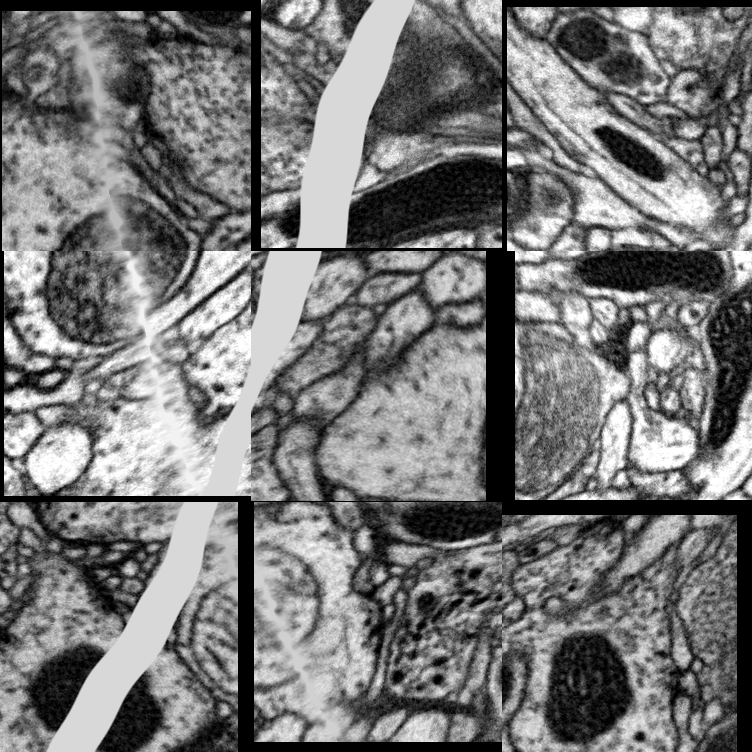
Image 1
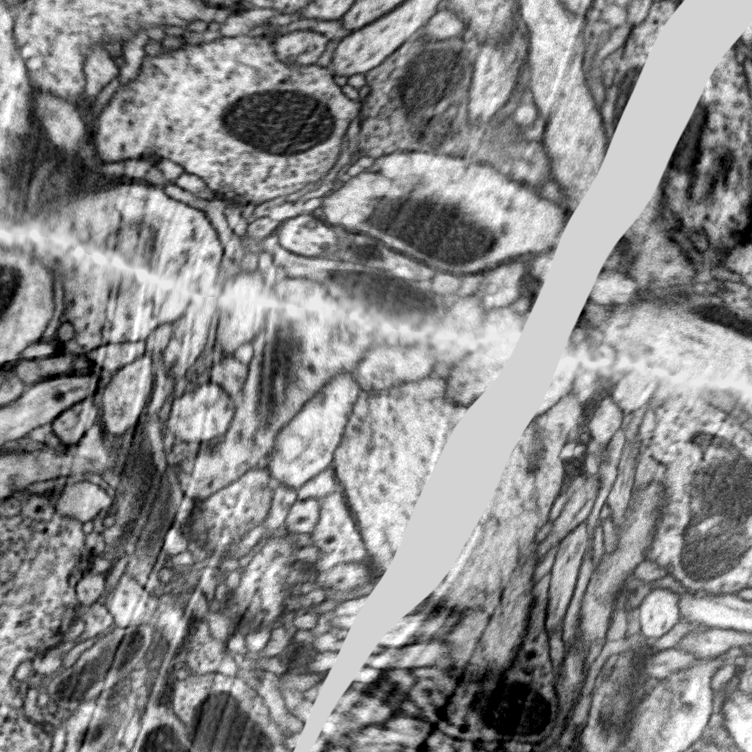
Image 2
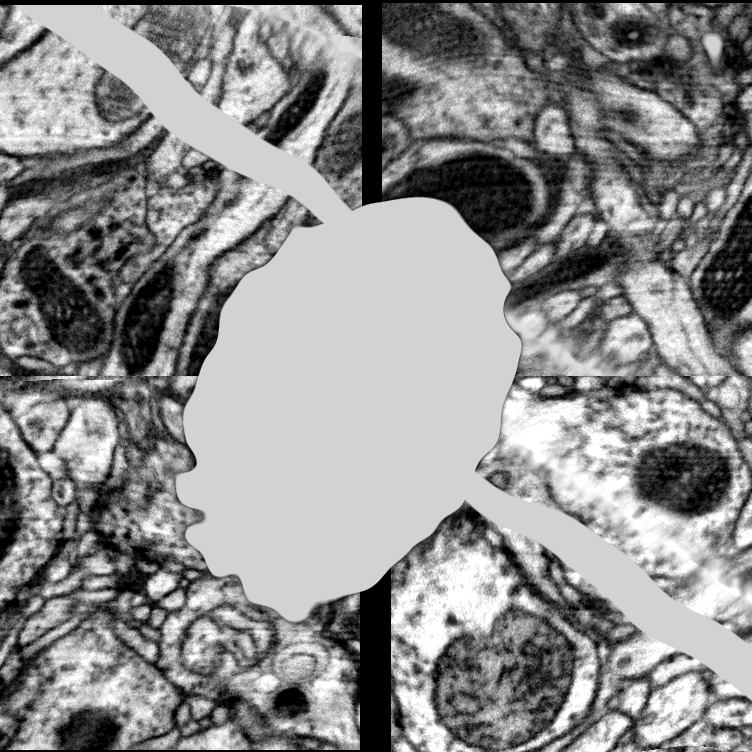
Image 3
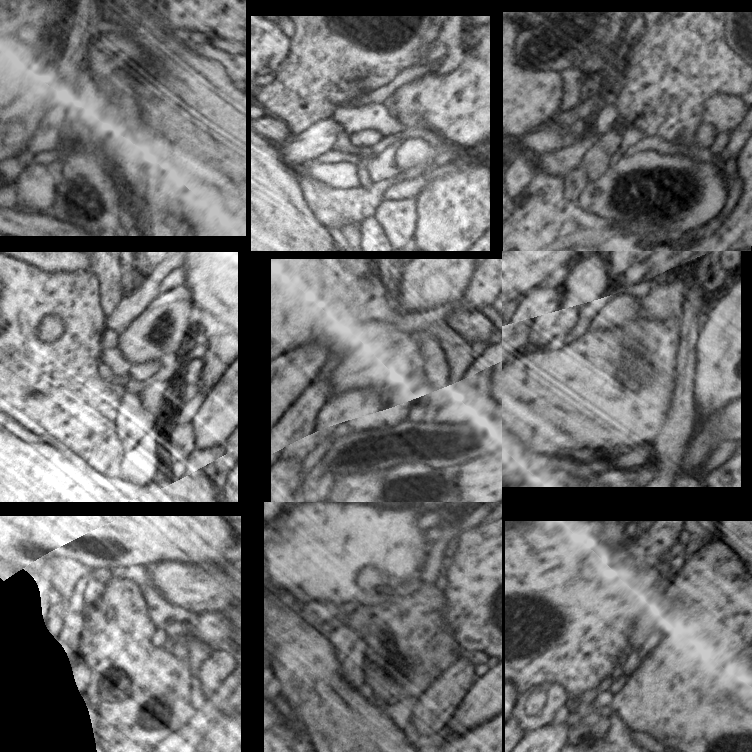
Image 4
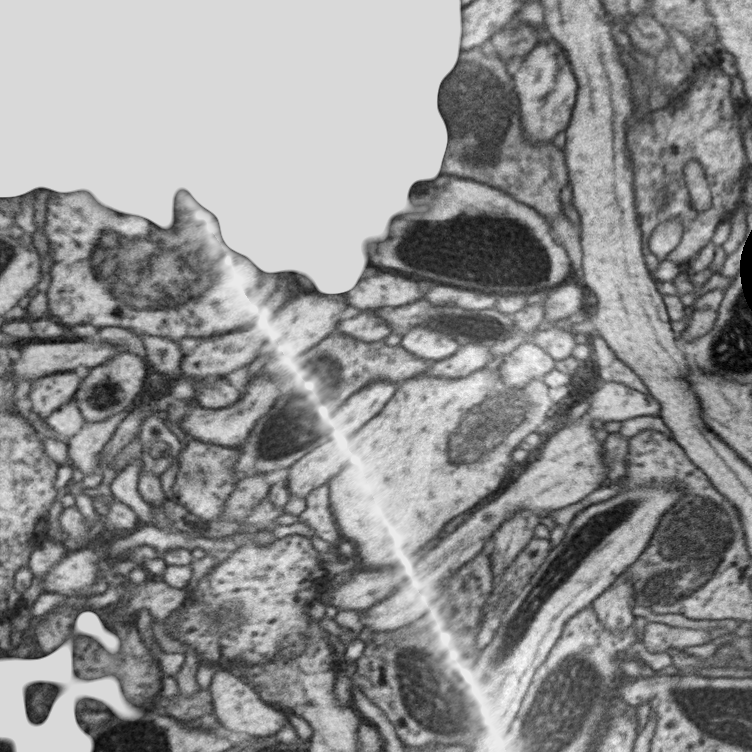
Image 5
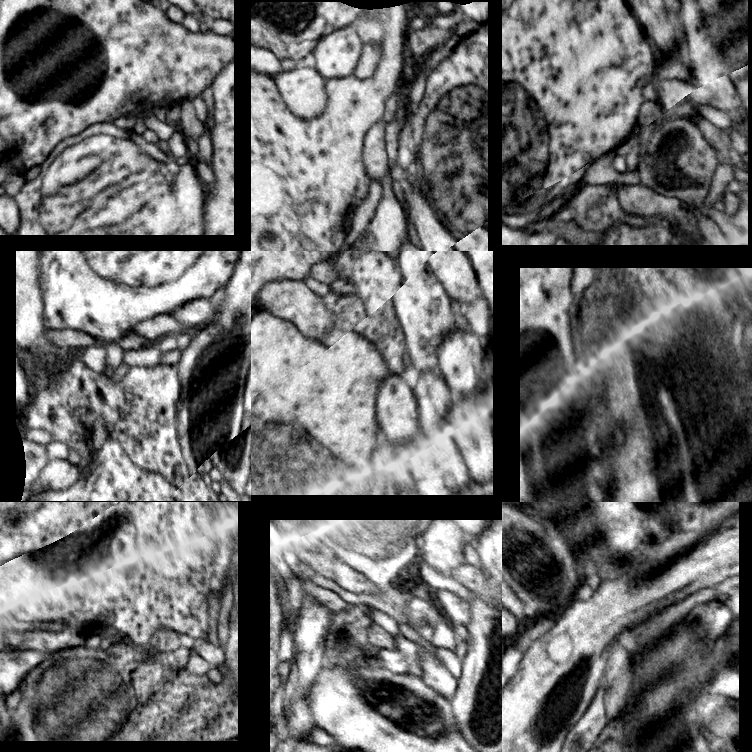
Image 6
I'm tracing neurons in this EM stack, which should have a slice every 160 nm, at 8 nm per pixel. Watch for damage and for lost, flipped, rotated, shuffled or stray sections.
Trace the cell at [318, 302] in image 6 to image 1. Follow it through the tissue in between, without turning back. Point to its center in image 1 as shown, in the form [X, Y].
[293, 456]

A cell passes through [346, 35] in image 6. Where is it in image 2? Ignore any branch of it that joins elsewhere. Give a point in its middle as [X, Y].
[74, 425]

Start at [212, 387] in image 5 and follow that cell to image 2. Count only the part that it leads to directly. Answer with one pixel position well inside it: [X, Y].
[234, 378]

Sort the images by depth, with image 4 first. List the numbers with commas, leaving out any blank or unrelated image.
4, 2, 5, 3, 1, 6

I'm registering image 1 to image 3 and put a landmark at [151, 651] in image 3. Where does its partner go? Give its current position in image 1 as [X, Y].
[178, 642]

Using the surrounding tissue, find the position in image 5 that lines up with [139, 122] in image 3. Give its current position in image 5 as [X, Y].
[487, 467]

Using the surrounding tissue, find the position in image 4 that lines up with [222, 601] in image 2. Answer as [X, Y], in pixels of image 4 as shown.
[430, 135]

